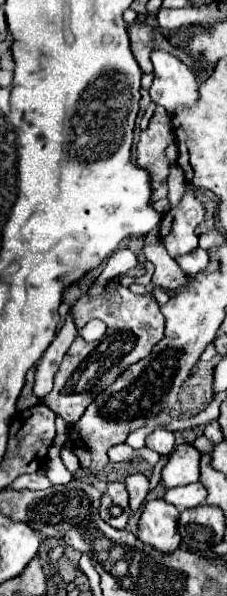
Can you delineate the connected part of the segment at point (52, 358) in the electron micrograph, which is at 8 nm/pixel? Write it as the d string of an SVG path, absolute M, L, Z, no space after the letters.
M72 314L68 316L66 324L62 326L62 330L56 334L54 342L48 346L48 350L44 352L42 360L38 362L36 366L36 374L34 374L34 396L42 398L46 396L50 390L52 390L52 384L54 384L54 376L60 368L60 362L66 354L66 350L70 348L72 340L76 338L76 328L74 328L74 322L72 322Z

